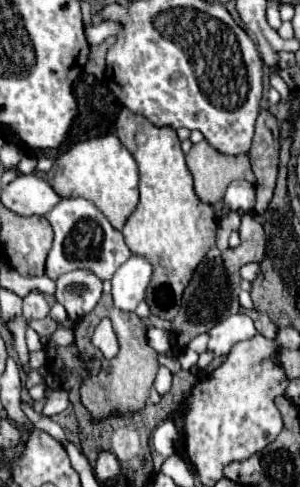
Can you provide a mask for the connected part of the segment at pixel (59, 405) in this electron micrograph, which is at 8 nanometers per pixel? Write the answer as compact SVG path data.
M62 388L52 390L50 396L46 398L46 406L44 406L44 412L42 414L46 414L46 416L58 414L58 412L66 410L68 404L70 404L70 400L68 400L68 392L66 390L62 390Z

